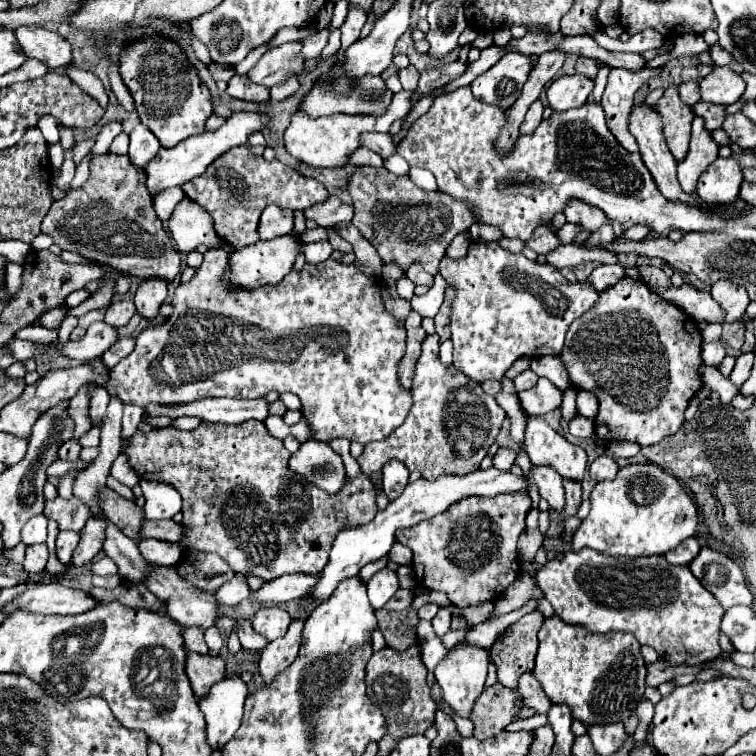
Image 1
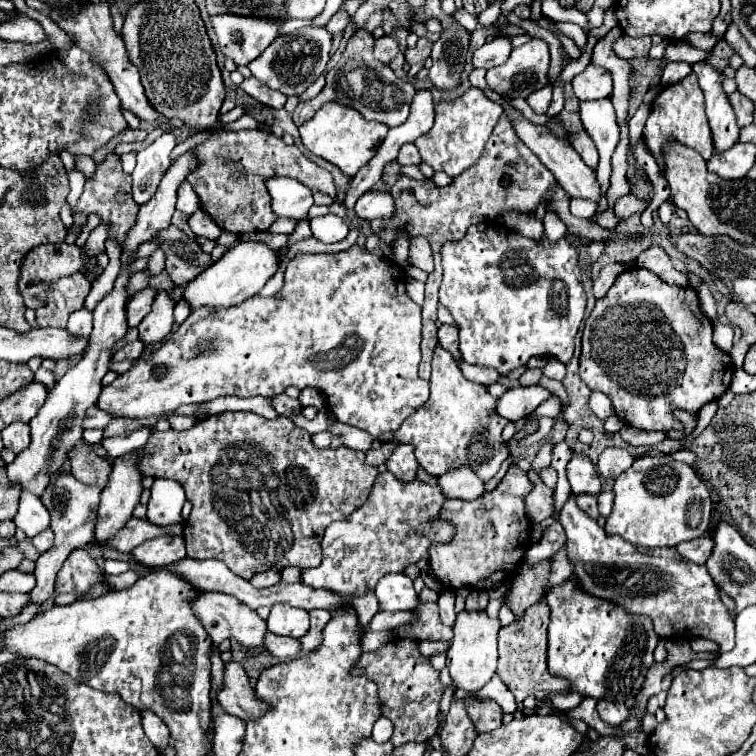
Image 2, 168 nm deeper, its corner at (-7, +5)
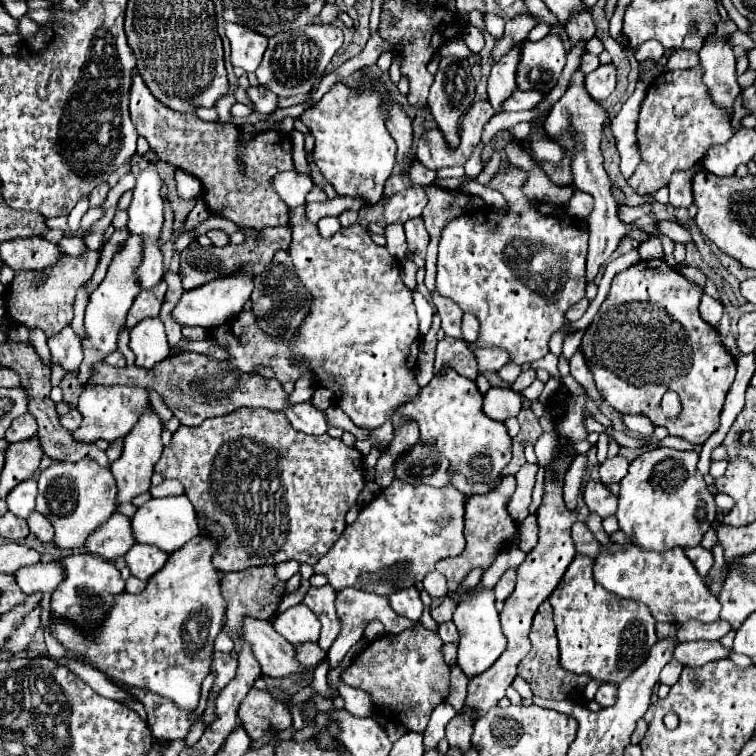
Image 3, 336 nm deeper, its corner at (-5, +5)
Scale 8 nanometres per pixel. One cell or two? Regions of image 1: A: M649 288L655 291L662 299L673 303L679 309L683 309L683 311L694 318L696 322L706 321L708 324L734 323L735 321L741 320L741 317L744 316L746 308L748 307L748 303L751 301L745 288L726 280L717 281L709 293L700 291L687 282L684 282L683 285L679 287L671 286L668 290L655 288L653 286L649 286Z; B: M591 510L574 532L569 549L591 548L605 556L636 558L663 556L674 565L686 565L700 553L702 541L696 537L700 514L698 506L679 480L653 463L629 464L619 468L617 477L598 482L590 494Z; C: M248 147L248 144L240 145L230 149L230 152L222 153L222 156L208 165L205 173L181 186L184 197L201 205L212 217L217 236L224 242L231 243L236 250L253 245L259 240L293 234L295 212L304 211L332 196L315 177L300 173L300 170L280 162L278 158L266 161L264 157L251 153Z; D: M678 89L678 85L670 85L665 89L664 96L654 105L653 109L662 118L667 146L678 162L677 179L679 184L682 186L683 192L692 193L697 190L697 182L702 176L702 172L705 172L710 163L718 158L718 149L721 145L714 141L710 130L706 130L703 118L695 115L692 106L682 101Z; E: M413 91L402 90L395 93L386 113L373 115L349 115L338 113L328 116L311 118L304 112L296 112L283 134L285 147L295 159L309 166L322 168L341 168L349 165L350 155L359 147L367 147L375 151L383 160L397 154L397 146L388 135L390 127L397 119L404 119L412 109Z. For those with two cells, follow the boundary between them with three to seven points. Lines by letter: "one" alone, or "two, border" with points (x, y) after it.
A: two, border (711, 292), (710, 295), (724, 313), (725, 321)
B: two, border (695, 535), (685, 538), (663, 556)
C: two, border (294, 212), (275, 203), (269, 204), (259, 216), (257, 233), (260, 239)
D: two, border (695, 115), (690, 126), (688, 148), (685, 156), (678, 162)
E: two, border (387, 134), (378, 131), (365, 132), (359, 138), (361, 145)

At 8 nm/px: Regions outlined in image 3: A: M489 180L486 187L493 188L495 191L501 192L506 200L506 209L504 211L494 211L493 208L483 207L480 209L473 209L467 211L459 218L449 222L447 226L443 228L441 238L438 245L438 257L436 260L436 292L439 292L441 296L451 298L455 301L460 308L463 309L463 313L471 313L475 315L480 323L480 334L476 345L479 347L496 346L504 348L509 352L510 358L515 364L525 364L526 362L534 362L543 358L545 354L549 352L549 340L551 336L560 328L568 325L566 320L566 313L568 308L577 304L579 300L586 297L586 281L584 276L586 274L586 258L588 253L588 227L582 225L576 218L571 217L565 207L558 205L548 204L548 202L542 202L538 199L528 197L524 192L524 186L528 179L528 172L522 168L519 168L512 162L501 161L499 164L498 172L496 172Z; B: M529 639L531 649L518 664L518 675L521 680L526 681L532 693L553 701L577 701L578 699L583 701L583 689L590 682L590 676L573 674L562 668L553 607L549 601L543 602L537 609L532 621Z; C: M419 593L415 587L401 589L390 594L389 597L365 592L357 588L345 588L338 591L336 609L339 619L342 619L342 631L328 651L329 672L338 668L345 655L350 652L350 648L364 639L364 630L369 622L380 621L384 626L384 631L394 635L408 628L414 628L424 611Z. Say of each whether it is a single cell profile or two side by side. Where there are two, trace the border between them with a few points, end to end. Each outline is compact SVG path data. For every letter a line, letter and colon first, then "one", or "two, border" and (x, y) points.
A: one
B: one
C: two, border (388, 597), (389, 603), (395, 612), (415, 623)

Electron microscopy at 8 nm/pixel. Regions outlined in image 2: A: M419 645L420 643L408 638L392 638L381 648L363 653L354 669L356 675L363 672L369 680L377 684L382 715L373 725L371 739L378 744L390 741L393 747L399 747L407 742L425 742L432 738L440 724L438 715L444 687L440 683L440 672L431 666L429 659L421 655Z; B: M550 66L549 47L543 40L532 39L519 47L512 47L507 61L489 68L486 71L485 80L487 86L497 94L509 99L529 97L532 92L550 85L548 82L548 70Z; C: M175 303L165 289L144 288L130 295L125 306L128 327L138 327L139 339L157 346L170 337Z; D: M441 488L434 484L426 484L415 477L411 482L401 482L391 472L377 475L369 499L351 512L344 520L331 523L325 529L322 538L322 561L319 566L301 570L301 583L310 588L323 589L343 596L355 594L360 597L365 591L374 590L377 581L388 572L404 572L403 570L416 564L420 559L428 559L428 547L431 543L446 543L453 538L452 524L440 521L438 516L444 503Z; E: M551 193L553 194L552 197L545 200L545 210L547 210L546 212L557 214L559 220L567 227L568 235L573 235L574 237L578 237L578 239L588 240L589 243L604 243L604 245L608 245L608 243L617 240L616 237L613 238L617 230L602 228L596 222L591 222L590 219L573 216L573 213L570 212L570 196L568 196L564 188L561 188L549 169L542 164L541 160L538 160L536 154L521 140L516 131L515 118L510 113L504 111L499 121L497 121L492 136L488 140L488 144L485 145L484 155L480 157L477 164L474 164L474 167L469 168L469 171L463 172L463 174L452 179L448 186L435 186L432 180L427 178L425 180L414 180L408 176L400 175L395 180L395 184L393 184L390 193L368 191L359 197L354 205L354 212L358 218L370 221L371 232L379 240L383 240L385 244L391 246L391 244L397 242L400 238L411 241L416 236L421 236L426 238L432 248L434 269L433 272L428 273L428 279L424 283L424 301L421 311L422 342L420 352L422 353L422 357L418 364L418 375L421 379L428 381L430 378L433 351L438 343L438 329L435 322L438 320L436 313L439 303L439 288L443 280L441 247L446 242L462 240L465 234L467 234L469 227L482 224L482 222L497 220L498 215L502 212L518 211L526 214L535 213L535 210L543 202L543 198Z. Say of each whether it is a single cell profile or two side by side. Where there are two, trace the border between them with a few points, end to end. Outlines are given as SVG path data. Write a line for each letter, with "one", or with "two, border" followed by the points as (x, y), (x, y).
A: two, border (382, 715), (392, 724), (390, 740)
B: one
C: two, border (156, 290), (152, 304), (139, 321), (138, 327)
D: one
E: two, border (390, 193), (389, 195), (394, 205), (390, 216), (369, 220)

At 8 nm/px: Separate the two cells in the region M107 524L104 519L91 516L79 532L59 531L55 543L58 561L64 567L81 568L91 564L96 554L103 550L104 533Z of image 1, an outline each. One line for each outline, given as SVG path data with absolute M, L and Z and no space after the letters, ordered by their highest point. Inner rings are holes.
M91 516L89 521L86 521L84 528L79 531L80 542L78 543L73 557L72 566L81 568L84 565L91 564L96 554L103 550L104 533L106 532L107 524L104 519Z
M72 530L59 531L55 543L55 552L58 561L64 567L70 568L72 566L72 557L74 551L80 542L80 533Z

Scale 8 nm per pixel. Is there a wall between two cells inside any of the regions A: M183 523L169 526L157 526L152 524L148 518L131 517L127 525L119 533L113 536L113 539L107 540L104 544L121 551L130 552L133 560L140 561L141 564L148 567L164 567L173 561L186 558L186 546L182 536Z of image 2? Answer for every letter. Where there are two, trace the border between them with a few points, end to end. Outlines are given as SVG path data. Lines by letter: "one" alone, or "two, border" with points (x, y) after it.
A: two, border (181, 535), (161, 534), (152, 537), (140, 543), (130, 553)

